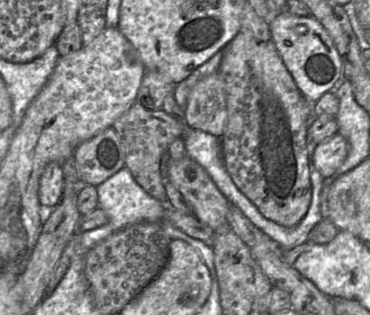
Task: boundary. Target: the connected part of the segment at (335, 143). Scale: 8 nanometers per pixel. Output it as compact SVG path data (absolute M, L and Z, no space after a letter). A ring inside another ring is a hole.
M337 132L315 145L312 154L313 165L323 178L327 178L342 165L347 154L348 142Z

